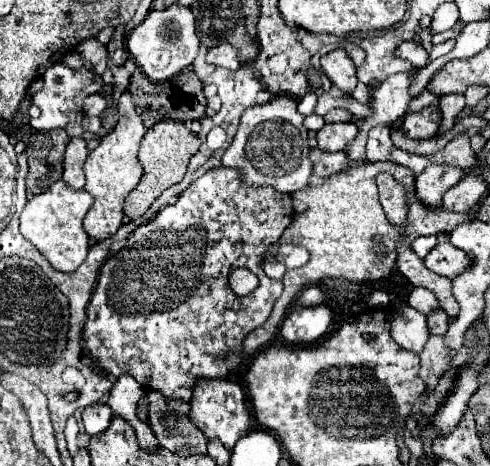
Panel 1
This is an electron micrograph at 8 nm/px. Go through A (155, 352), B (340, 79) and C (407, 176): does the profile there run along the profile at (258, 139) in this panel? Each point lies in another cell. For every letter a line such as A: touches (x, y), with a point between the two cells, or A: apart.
A: touches (254, 185)
B: apart
C: touches (299, 189)

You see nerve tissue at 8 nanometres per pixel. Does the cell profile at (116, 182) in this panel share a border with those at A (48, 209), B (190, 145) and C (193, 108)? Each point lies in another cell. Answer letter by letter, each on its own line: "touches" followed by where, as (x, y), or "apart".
A: touches (86, 214)
B: touches (142, 169)
C: touches (136, 110)

